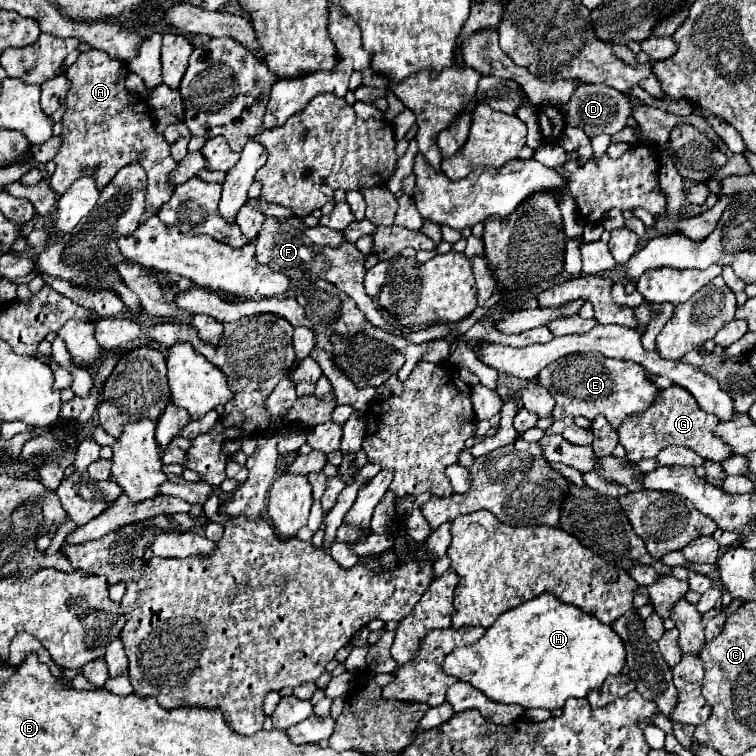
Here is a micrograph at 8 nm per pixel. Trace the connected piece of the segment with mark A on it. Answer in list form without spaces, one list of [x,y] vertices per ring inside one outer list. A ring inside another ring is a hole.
[[[90,49],[80,53],[76,63],[66,71],[70,79],[70,91],[64,99],[68,109],[62,117],[62,147],[54,157],[56,171],[50,177],[50,187],[56,195],[64,195],[70,185],[80,177],[92,177],[98,189],[104,189],[118,169],[140,163],[146,171],[146,209],[160,209],[168,201],[174,187],[170,175],[178,163],[170,155],[170,147],[164,137],[156,131],[152,109],[142,97],[126,91],[126,63],[110,59],[104,51]]]

